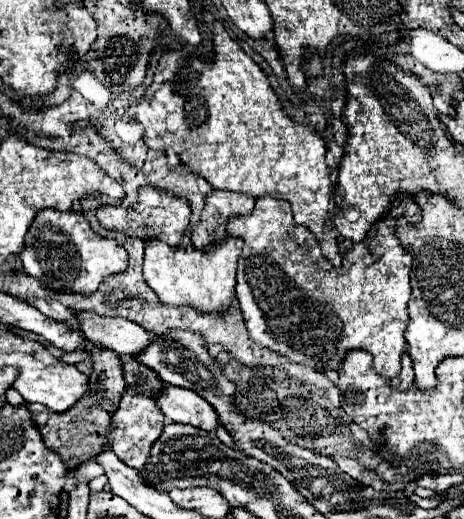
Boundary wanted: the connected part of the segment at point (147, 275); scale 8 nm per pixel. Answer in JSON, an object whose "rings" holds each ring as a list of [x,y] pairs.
{"rings":[[[225,236],[221,244],[207,250],[195,250],[193,246],[169,246],[157,238],[145,244],[143,278],[157,292],[167,306],[193,306],[197,312],[225,312],[235,298],[235,272],[241,254],[243,240],[239,236]]]}

